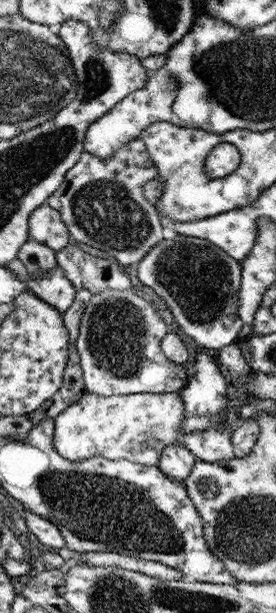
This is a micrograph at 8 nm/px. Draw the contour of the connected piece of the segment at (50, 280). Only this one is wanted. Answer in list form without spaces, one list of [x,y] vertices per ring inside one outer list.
[[[56,265],[44,278],[29,278],[26,289],[32,291],[42,301],[49,302],[57,310],[65,311],[77,298],[77,289],[66,277],[65,270]]]

